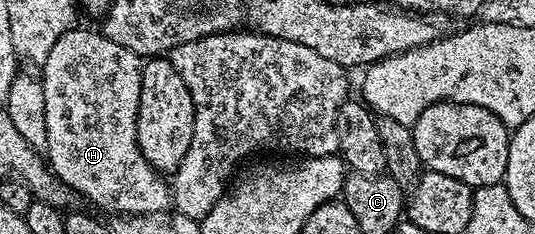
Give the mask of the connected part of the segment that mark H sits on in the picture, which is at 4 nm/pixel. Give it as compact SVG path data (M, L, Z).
M75 27L70 29L60 39L56 39L56 47L48 51L48 59L40 66L40 80L44 87L44 119L48 126L48 147L45 151L48 164L55 177L62 184L67 185L75 194L83 193L90 201L95 201L104 209L111 209L114 215L133 215L136 213L166 213L172 205L172 189L167 178L158 170L150 166L150 161L144 159L144 155L138 146L136 139L136 115L140 107L140 83L142 82L143 58L138 57L128 47L120 47L120 43L112 43L100 31L94 33L90 29Z

